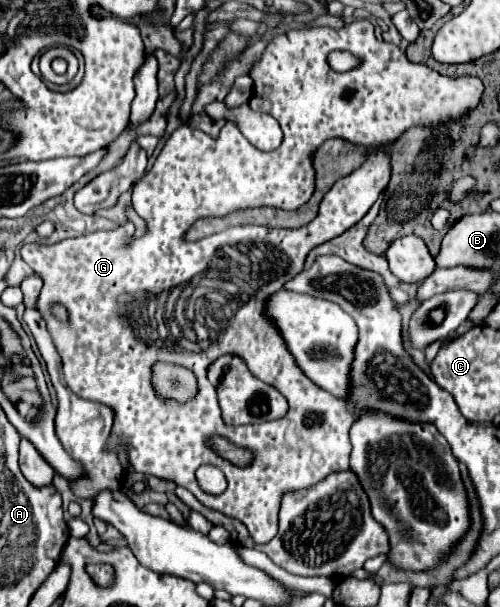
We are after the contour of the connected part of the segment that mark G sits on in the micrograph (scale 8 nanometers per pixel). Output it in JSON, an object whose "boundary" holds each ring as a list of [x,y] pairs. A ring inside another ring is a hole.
{"boundary":[[[354,20],[346,24],[342,30],[316,26],[316,28],[300,28],[278,34],[270,40],[260,60],[254,62],[248,74],[254,80],[254,94],[248,102],[250,108],[272,115],[278,120],[284,132],[284,140],[276,150],[272,152],[258,150],[242,136],[238,126],[232,122],[224,124],[218,140],[210,138],[208,134],[196,128],[186,128],[186,126],[178,128],[164,144],[154,166],[134,184],[132,190],[133,208],[142,213],[140,216],[144,216],[146,222],[146,232],[142,238],[126,246],[124,240],[134,234],[134,226],[124,224],[114,230],[92,232],[60,240],[56,244],[42,244],[42,242],[24,244],[20,254],[24,262],[44,278],[44,286],[36,300],[36,310],[44,316],[46,328],[62,358],[66,384],[76,396],[94,402],[104,402],[114,410],[112,438],[130,444],[128,462],[132,464],[132,468],[140,474],[146,476],[152,474],[160,480],[170,480],[176,486],[184,486],[206,508],[218,510],[224,516],[240,520],[248,528],[252,540],[256,544],[264,544],[270,542],[278,532],[278,510],[284,494],[292,490],[306,490],[334,472],[348,470],[348,460],[352,452],[348,430],[354,422],[344,400],[316,386],[300,370],[294,356],[288,352],[284,338],[276,330],[276,324],[272,324],[272,318],[264,312],[264,304],[268,296],[276,294],[280,288],[284,288],[288,280],[292,280],[302,272],[304,260],[314,246],[340,236],[370,210],[370,206],[376,202],[376,198],[390,180],[390,152],[384,150],[388,144],[398,140],[402,132],[406,132],[410,126],[420,126],[420,124],[432,126],[432,124],[458,120],[458,116],[462,118],[470,108],[476,108],[484,86],[480,78],[474,76],[462,76],[454,80],[430,70],[424,64],[410,62],[398,46],[378,40],[374,36],[374,26],[368,20]],[[332,50],[348,50],[354,56],[360,56],[360,66],[356,70],[342,74],[334,72],[326,62],[326,56]],[[348,88],[354,90],[354,96],[350,100],[344,100],[342,94]],[[328,138],[348,140],[356,146],[364,146],[368,152],[364,164],[358,166],[352,174],[340,178],[332,186],[332,194],[326,194],[322,198],[318,216],[310,224],[296,230],[266,228],[266,226],[234,226],[214,236],[202,238],[198,242],[184,242],[182,236],[198,218],[224,216],[228,212],[248,206],[274,206],[282,210],[296,210],[302,204],[306,204],[314,192],[312,152]],[[172,290],[174,290],[174,306],[178,296],[188,290],[188,300],[192,300],[192,308],[190,310],[186,310],[186,306],[184,310],[180,310],[178,306],[174,308],[170,296]],[[52,304],[62,304],[66,308],[68,312],[66,322],[54,318]],[[224,354],[234,354],[244,358],[248,368],[262,382],[274,386],[290,402],[288,414],[280,420],[248,424],[242,428],[224,424],[218,400],[206,378],[212,360]],[[156,360],[176,362],[194,370],[200,384],[196,398],[192,398],[186,404],[176,404],[174,400],[168,402],[158,400],[150,384],[152,364]],[[214,434],[224,436],[238,446],[252,448],[252,452],[256,454],[252,466],[236,468],[234,464],[212,452],[206,446],[206,438]],[[202,464],[216,464],[224,472],[228,480],[228,490],[224,494],[210,496],[206,492],[198,492],[194,472]]]}

